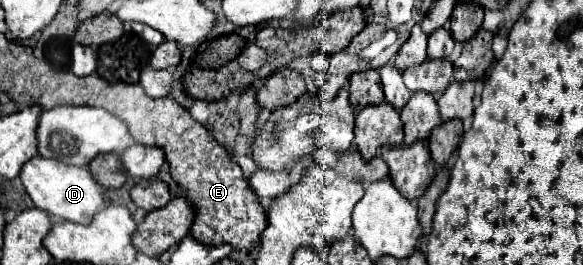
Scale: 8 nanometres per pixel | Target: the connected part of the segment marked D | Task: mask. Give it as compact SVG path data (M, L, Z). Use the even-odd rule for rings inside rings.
M34 156L28 160L22 170L20 170L20 180L30 194L32 202L46 210L48 214L60 218L60 220L70 220L78 224L88 224L92 216L102 208L104 204L104 188L92 178L88 168L78 168L78 166L68 166L58 160L48 160Z

